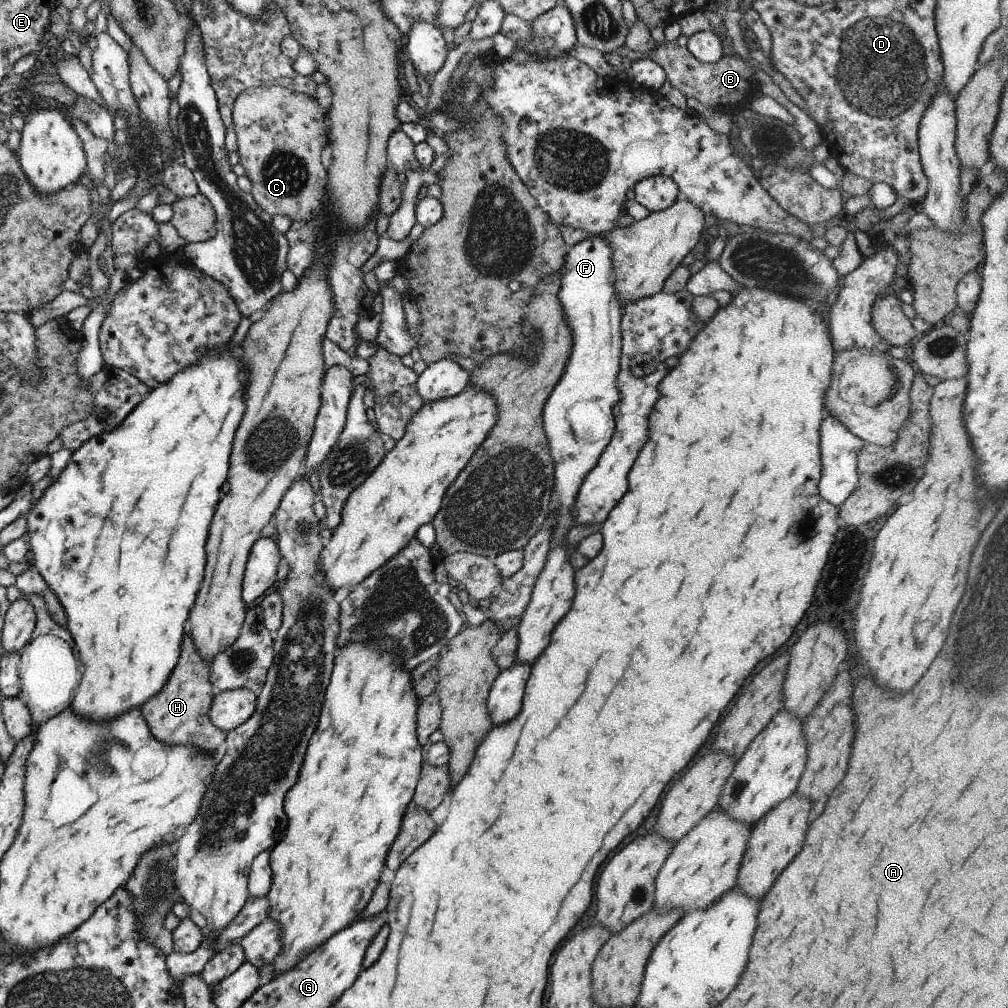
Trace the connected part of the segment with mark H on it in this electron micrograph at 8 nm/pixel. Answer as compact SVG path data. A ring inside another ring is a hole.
M185 632L181 640L177 664L173 667L166 683L155 696L140 706L141 716L155 740L159 740L165 746L187 744L199 748L205 754L220 755L225 734L215 728L208 717L208 710L214 696L208 679L209 665L207 660L199 656L193 640Z

